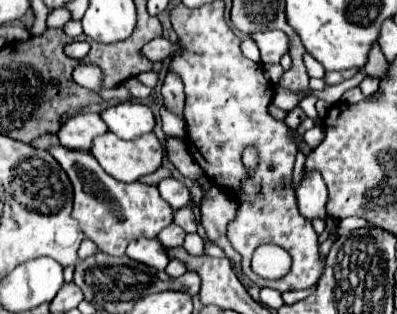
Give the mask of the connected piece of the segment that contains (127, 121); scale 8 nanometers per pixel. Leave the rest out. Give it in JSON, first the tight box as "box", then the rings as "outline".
{"box":[100,102,154,140],"outline":[[[120,102],[108,106],[106,110],[100,112],[100,118],[106,122],[110,132],[126,140],[152,132],[154,128],[152,110],[140,102]]]}

